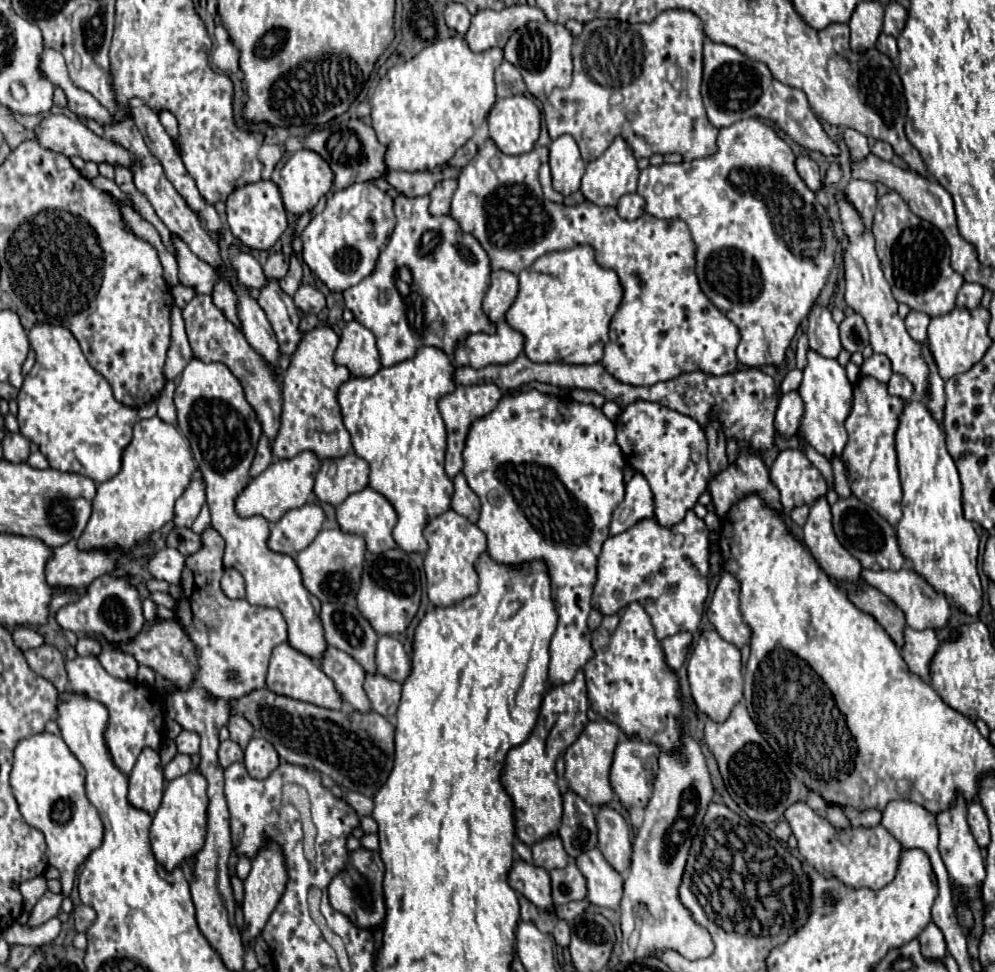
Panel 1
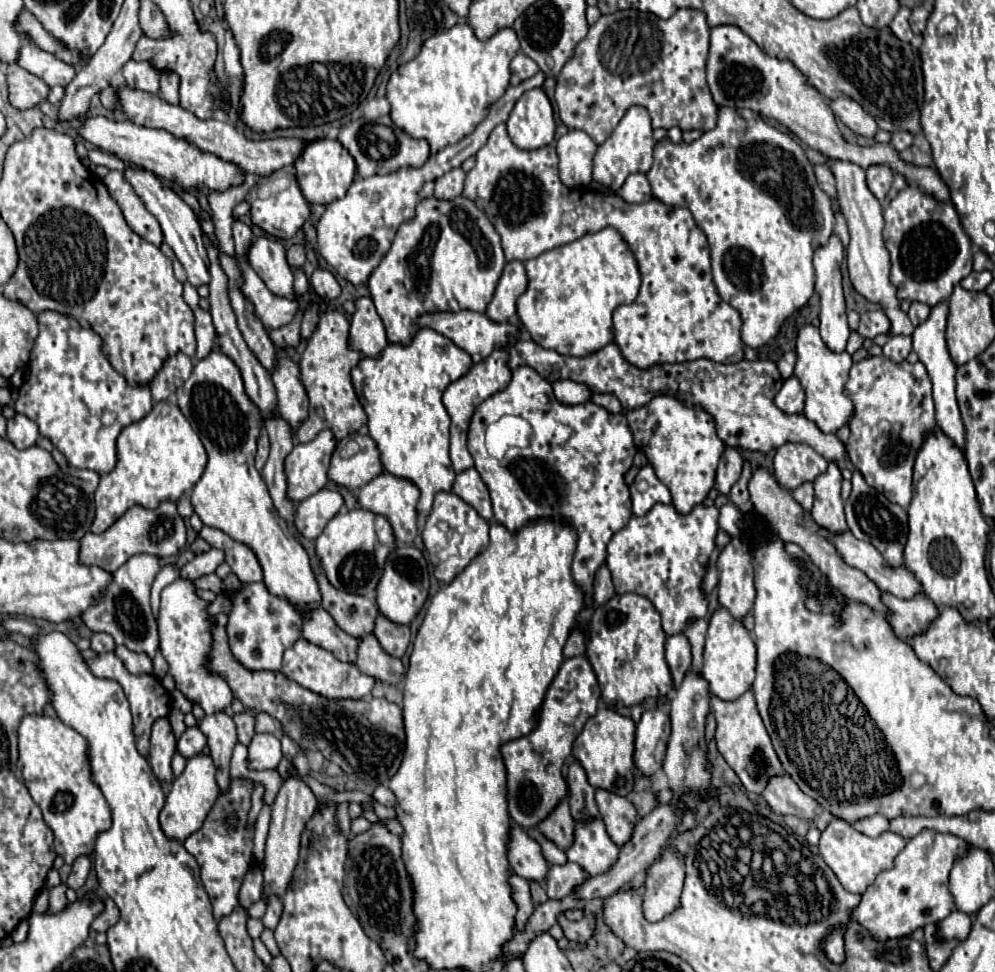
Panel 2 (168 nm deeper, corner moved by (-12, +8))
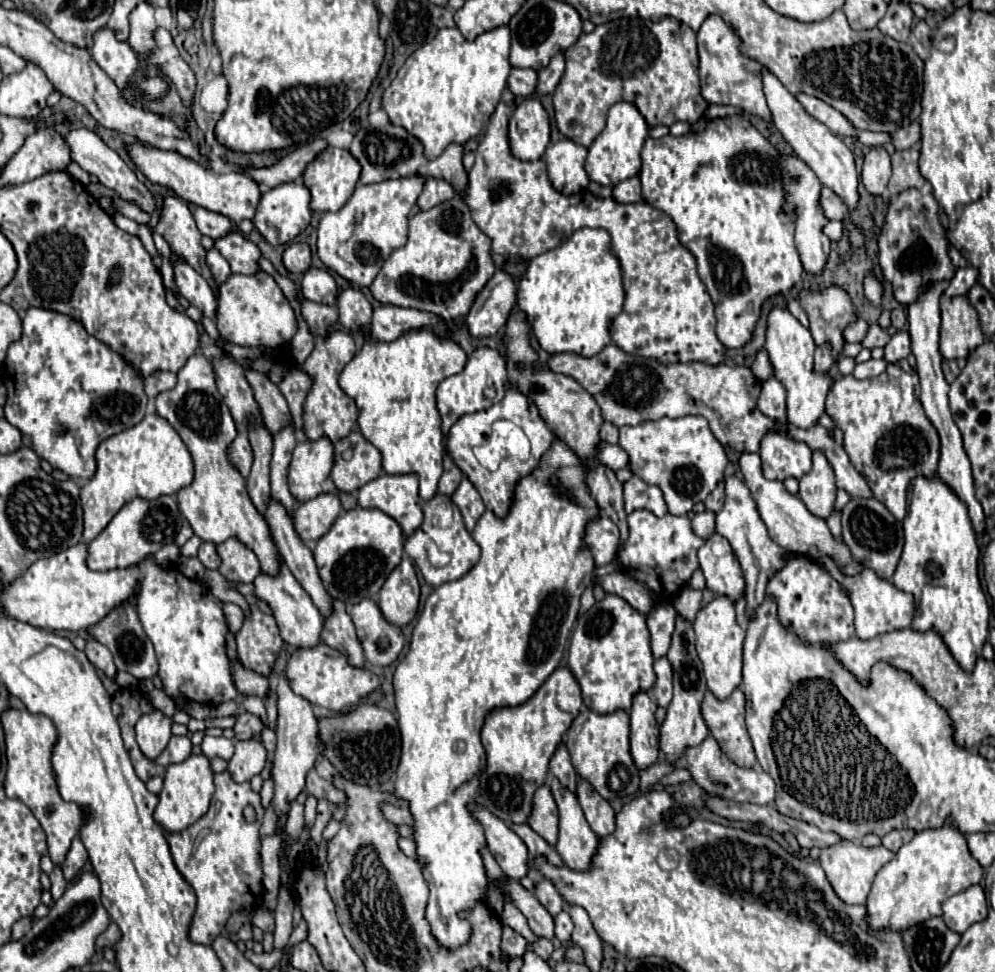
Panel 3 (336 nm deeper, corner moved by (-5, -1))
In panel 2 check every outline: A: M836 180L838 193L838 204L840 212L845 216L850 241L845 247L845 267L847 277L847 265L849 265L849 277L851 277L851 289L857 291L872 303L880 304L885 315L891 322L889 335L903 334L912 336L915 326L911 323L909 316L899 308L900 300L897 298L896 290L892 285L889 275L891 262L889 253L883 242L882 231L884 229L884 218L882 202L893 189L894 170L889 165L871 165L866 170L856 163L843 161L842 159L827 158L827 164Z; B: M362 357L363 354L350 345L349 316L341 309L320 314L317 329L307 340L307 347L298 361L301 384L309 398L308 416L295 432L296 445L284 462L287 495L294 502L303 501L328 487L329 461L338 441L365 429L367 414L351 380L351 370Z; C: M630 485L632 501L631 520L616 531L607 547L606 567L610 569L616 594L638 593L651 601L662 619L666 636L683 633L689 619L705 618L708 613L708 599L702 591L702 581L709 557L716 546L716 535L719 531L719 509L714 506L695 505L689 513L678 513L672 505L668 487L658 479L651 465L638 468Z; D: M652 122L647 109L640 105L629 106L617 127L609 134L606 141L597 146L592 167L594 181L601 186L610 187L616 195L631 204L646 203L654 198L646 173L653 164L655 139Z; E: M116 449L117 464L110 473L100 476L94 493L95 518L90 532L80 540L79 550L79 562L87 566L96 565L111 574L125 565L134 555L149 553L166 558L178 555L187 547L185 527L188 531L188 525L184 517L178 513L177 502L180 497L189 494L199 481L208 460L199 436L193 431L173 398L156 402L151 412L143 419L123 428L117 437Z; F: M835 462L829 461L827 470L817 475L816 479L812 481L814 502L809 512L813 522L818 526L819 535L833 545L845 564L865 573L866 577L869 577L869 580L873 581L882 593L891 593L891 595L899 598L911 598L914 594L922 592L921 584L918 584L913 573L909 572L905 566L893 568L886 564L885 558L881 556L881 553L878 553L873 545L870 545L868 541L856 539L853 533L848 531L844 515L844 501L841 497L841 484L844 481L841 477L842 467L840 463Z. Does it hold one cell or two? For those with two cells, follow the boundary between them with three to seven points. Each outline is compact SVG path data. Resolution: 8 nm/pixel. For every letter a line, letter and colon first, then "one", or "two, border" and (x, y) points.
A: two, border (866, 170), (866, 185), (870, 192), (881, 202)
B: two, border (338, 440), (328, 428), (323, 428), (307, 442), (296, 442)
C: two, border (671, 504), (656, 502), (642, 515), (633, 515)
D: two, border (645, 174), (643, 172), (632, 172), (616, 191)
E: two, border (176, 502), (166, 498), (154, 508), (134, 504), (102, 532), (90, 532)
F: two, border (818, 526), (823, 525), (834, 531), (840, 529), (847, 530)

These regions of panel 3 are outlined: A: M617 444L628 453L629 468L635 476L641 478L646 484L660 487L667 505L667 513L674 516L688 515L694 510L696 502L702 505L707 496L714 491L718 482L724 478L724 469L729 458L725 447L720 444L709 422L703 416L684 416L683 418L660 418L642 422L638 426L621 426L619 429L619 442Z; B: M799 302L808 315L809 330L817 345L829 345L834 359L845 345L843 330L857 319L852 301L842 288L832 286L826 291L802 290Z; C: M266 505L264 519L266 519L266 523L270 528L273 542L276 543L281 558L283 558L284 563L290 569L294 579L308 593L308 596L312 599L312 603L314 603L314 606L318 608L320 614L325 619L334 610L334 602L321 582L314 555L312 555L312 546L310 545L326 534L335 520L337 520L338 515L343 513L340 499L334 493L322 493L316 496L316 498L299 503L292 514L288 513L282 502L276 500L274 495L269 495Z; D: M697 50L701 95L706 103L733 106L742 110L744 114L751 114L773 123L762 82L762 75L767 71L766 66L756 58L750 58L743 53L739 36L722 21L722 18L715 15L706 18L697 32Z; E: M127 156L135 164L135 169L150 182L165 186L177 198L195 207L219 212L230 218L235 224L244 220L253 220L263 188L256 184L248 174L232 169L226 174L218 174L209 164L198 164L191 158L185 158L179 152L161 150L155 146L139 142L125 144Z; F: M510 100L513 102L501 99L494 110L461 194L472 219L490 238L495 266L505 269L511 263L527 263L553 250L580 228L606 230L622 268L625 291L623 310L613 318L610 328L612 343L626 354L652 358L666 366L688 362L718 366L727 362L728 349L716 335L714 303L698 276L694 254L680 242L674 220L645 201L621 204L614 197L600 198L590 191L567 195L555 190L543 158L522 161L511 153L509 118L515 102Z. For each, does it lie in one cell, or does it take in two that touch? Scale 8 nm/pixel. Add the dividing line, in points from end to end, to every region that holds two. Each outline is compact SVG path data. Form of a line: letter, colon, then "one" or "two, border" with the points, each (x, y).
A: one
B: one
C: two, border (292, 514), (293, 527), (297, 535), (310, 544)
D: one
E: one
F: one

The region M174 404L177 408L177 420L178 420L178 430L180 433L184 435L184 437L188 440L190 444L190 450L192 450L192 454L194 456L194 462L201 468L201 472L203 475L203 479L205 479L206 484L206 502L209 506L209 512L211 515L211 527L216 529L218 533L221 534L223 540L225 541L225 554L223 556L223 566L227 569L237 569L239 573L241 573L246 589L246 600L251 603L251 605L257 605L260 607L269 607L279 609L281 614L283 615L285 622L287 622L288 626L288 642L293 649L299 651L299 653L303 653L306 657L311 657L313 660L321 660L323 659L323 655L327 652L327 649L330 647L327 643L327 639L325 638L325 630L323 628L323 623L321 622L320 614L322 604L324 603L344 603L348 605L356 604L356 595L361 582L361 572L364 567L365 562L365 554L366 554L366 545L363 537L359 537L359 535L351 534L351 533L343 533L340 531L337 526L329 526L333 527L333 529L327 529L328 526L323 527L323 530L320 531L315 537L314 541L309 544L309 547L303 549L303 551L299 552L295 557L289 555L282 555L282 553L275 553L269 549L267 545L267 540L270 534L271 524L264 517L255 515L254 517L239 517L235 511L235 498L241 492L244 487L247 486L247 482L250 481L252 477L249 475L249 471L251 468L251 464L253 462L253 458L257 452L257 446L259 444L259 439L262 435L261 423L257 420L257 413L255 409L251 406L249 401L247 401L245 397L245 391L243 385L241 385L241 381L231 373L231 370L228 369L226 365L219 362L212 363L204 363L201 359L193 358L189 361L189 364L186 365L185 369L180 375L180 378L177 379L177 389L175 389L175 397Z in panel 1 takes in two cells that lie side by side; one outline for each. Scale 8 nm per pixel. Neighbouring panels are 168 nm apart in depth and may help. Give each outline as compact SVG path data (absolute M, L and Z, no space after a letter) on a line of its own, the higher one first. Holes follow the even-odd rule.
M193 358L183 369L180 378L177 379L174 404L177 408L177 428L188 440L194 462L201 468L203 479L205 479L206 502L209 512L211 512L211 527L216 529L225 541L224 568L237 569L241 573L245 583L246 600L251 605L275 608L281 611L288 626L288 642L293 649L313 660L323 659L323 655L330 646L325 638L325 630L320 618L322 603L303 586L295 557L275 553L269 549L267 540L271 524L264 517L255 515L243 518L239 517L235 511L235 498L252 478L249 471L262 435L261 423L257 420L255 409L245 397L241 381L223 363L204 363L201 359Z
M337 526L323 527L309 547L295 555L305 589L324 603L356 604L356 595L364 567L366 545L363 537L343 533Z

